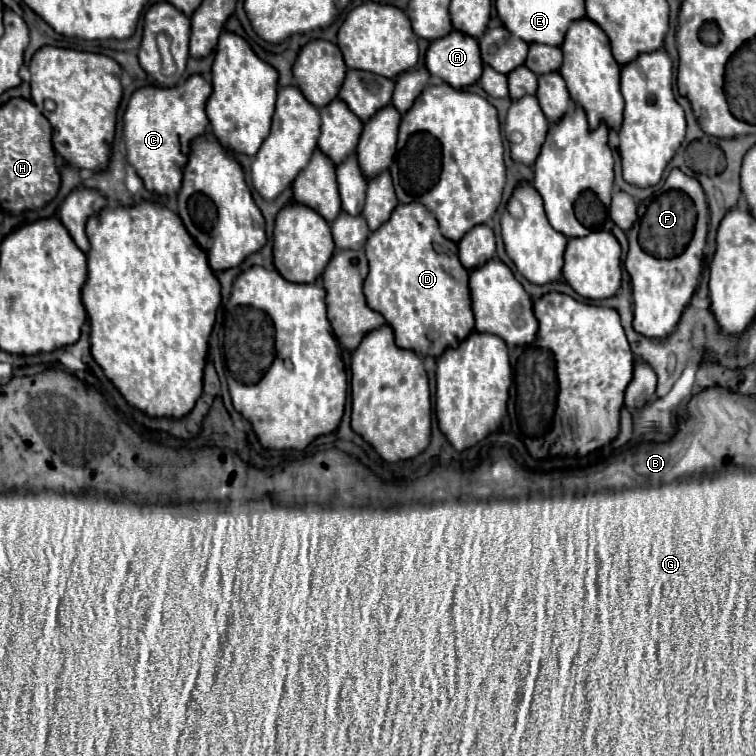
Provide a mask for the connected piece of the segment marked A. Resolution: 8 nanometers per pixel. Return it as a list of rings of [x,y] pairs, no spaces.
[[[453,30],[429,44],[425,54],[427,70],[453,88],[465,88],[479,80],[483,70],[479,44],[475,38]]]

